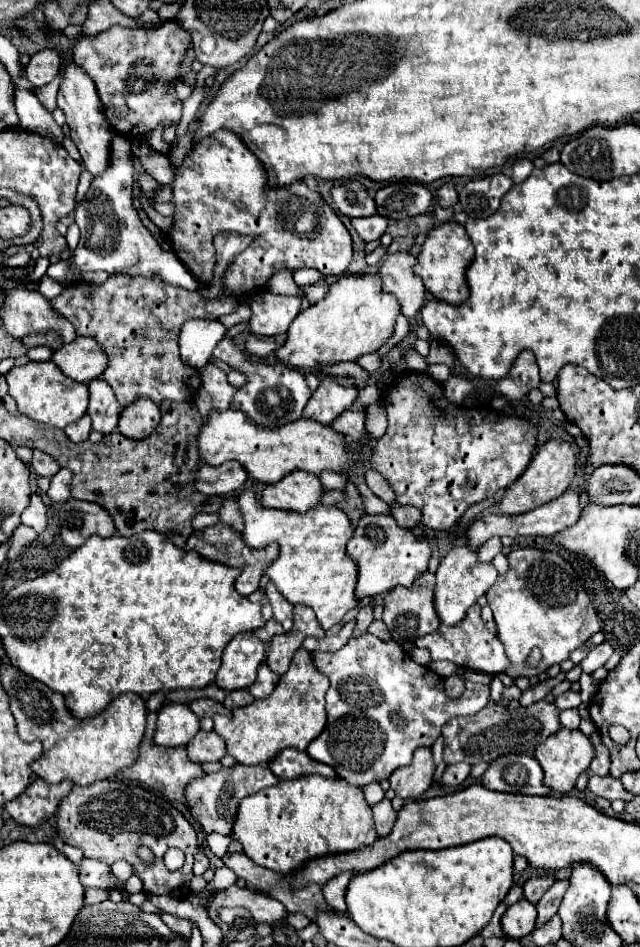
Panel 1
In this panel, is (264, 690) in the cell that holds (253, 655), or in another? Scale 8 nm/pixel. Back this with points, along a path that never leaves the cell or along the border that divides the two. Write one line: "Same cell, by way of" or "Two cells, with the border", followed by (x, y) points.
Two cells, with the border (248, 689), (255, 682), (257, 676), (257, 669), (259, 668), (259, 665), (265, 662)

